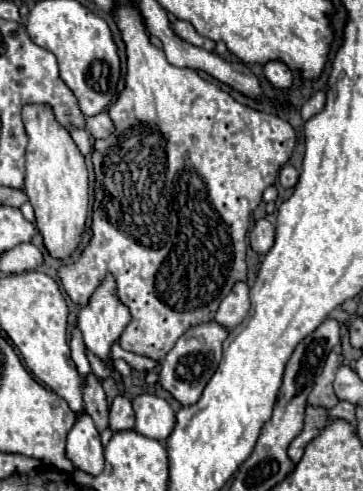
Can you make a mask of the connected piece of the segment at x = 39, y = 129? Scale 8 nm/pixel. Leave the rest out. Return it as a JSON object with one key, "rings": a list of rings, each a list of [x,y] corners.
{"rings":[[[29,103],[23,107],[21,115],[29,137],[25,193],[35,209],[37,227],[39,233],[43,235],[47,251],[57,259],[65,259],[77,249],[81,231],[87,221],[87,209],[89,209],[87,167],[69,131],[55,119],[49,105]]]}

